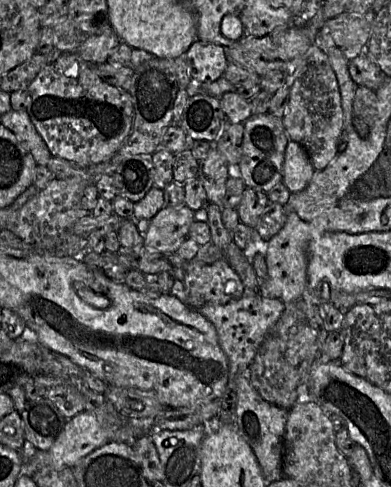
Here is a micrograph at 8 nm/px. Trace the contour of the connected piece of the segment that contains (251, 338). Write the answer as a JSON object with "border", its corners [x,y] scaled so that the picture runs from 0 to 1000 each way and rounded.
{"border":[[[627,589],[627,604],[578,624],[527,624],[506,641],[550,671],[560,706],[583,735],[586,780],[581,799],[598,801],[598,780],[637,754],[660,717],[675,702],[729,634],[716,614],[680,612]]]}

